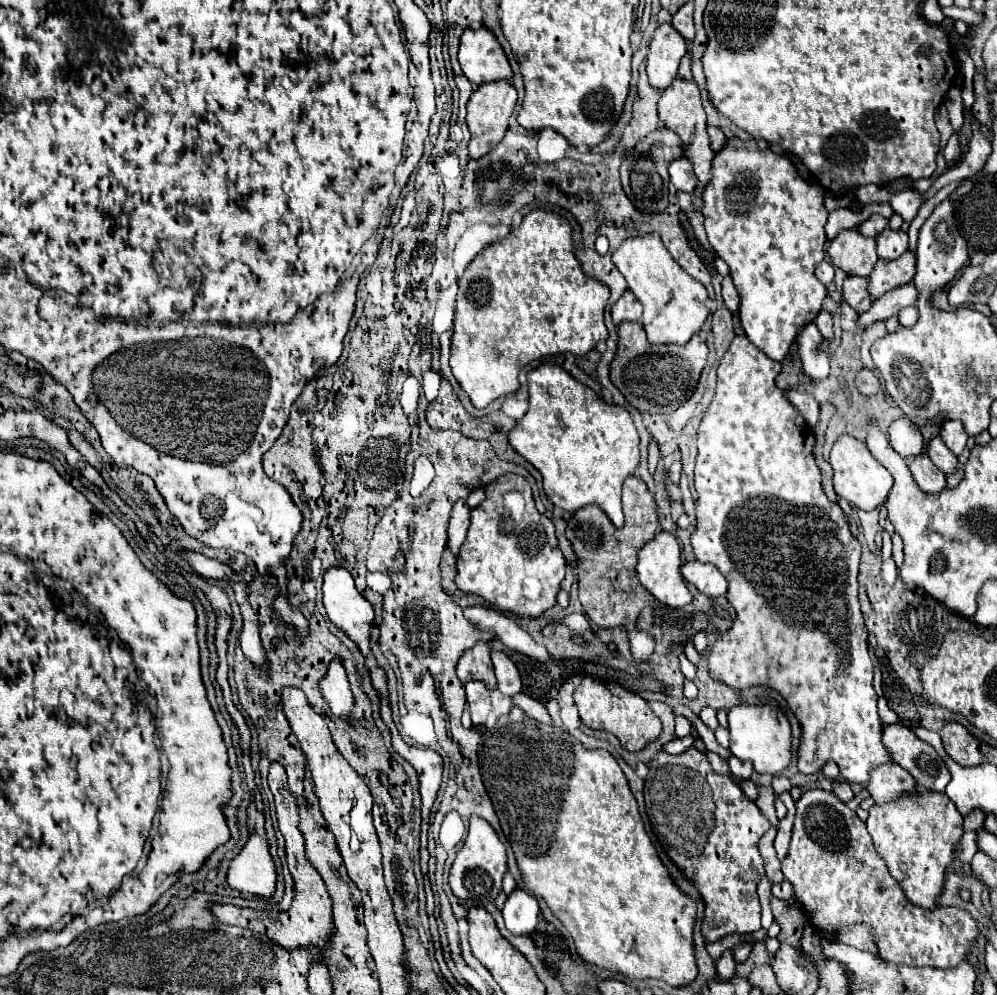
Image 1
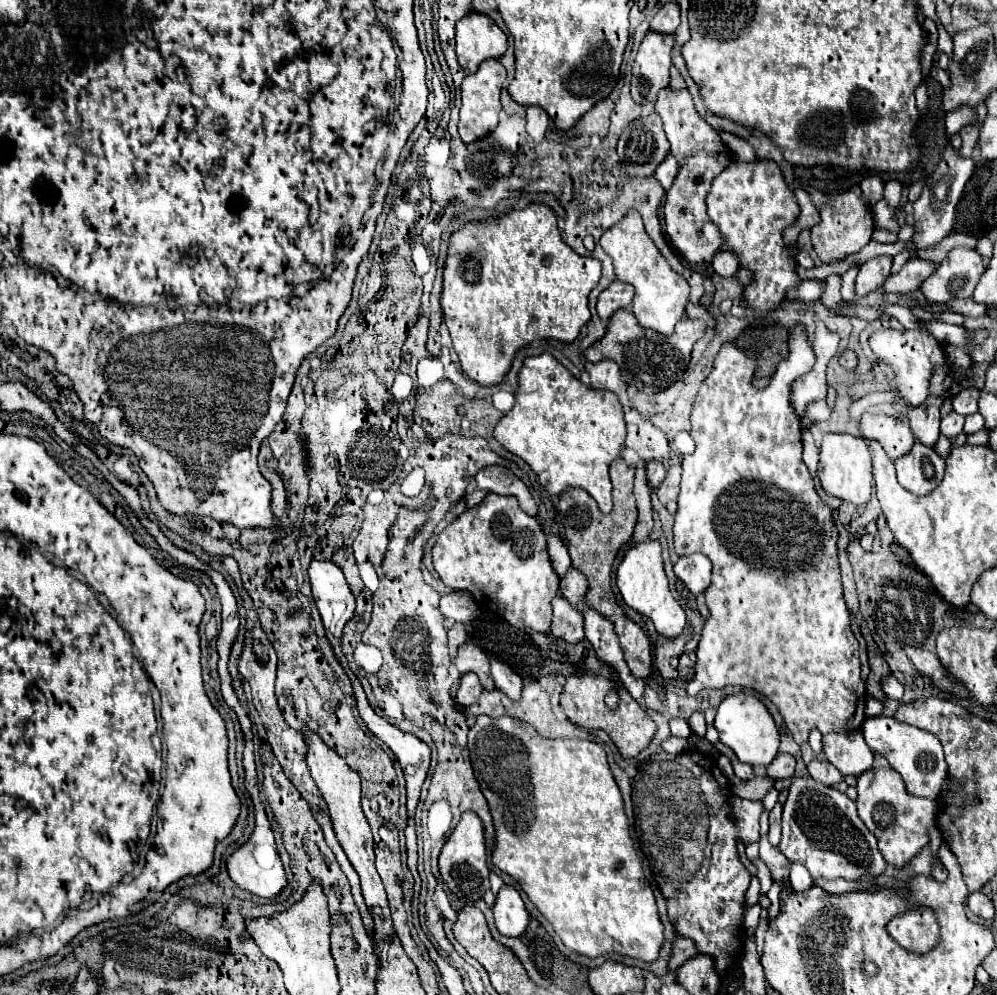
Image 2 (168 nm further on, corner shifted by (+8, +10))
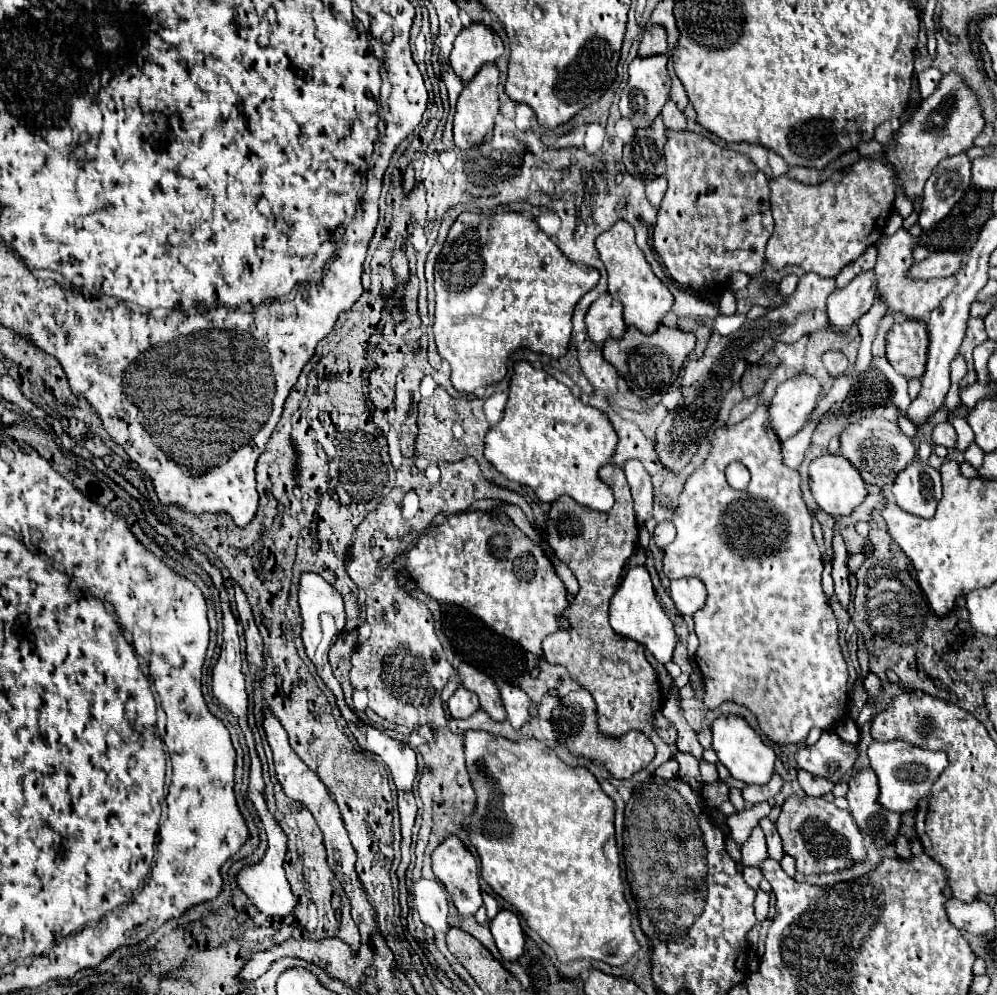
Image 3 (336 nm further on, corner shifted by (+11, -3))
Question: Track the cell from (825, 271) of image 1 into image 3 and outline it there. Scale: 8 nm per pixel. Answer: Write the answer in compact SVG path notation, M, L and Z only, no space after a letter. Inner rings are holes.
M787 274L787 276L779 282L779 288L781 288L781 292L783 292L785 296L791 296L791 294L795 292L795 288L797 288L797 282L799 282L799 276Z

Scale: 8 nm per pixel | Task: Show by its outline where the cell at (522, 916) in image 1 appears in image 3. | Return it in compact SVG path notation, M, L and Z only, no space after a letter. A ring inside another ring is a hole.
M499 910L491 920L491 934L505 960L517 960L525 948L525 936L513 910Z

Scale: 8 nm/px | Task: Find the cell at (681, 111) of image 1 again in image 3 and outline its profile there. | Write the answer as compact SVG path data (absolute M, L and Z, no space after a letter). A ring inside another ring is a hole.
M665 130L665 160L667 160L667 182L669 188L659 206L659 216L653 232L655 252L661 256L671 278L693 290L723 286L729 274L741 270L757 274L763 270L765 244L773 234L771 198L767 176L745 156L735 150L727 150L711 142L709 138L689 130Z

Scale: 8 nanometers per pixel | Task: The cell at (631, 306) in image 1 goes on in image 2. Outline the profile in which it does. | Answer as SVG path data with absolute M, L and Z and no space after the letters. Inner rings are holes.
M614 281L610 287L606 287L600 297L598 297L598 303L596 303L596 311L600 315L600 319L610 319L618 309L624 309L624 307L630 307L632 303L632 297L634 297L634 289L632 285L628 283L622 283L622 281Z

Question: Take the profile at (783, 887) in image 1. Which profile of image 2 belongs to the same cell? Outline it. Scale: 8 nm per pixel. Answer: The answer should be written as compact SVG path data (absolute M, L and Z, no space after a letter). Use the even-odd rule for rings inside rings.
M758 857L758 859L754 859L752 863L754 863L754 865L756 865L756 869L758 869L758 879L760 879L760 885L762 885L762 895L766 895L766 893L768 893L768 889L770 889L770 885L772 885L770 871L768 871L768 867L762 863L762 859L760 859L760 857Z

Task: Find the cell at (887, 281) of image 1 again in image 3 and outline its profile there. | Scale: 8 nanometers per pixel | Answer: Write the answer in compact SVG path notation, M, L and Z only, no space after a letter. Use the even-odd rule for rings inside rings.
M867 270L853 278L843 290L835 290L827 300L827 314L833 330L849 330L873 304L877 296L877 278Z

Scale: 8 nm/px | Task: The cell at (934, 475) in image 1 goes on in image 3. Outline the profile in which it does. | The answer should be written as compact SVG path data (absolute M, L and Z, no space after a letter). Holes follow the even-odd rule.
M911 462L893 482L893 498L909 514L931 518L941 496L939 472L925 462Z

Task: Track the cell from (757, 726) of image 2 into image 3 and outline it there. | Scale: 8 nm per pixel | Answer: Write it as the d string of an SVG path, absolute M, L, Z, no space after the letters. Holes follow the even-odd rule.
M723 714L719 716L713 726L713 750L717 752L717 758L735 780L741 780L745 784L765 784L771 780L775 770L775 752L771 746L763 742L763 738L749 726L749 722L735 714Z

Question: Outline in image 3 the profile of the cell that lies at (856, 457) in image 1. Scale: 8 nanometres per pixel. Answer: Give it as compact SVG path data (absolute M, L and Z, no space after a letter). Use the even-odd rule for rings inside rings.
M823 454L815 458L809 466L809 476L811 476L809 486L817 506L835 518L849 516L867 496L867 484L861 480L861 474L841 454Z

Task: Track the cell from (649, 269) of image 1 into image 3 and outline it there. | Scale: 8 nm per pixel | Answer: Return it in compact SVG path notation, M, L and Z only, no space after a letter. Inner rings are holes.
M619 220L611 230L603 232L595 240L595 248L609 274L609 294L623 302L623 318L627 326L637 326L643 334L655 334L663 324L665 314L673 308L673 294L653 274L645 254L635 244L635 230L629 222Z

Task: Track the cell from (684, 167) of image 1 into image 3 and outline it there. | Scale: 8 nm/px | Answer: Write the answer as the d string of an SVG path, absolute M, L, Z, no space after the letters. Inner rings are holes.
M659 176L655 180L651 180L647 186L645 186L645 192L647 192L647 198L649 202L657 208L665 196L665 190L667 190L667 178L665 176Z

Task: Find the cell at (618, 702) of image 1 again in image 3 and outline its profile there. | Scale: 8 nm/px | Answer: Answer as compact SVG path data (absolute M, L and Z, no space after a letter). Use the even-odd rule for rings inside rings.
M583 688L577 690L577 692L571 692L571 694L567 694L565 698L559 700L557 708L553 710L551 724L553 724L553 730L557 734L557 740L565 748L569 748L577 756L601 760L605 764L605 768L613 774L613 778L619 778L619 780L631 778L635 772L643 770L655 756L653 742L641 730L631 730L631 732L623 734L621 738L613 738L613 736L601 734L601 730L597 726L597 706L595 706L595 700Z

